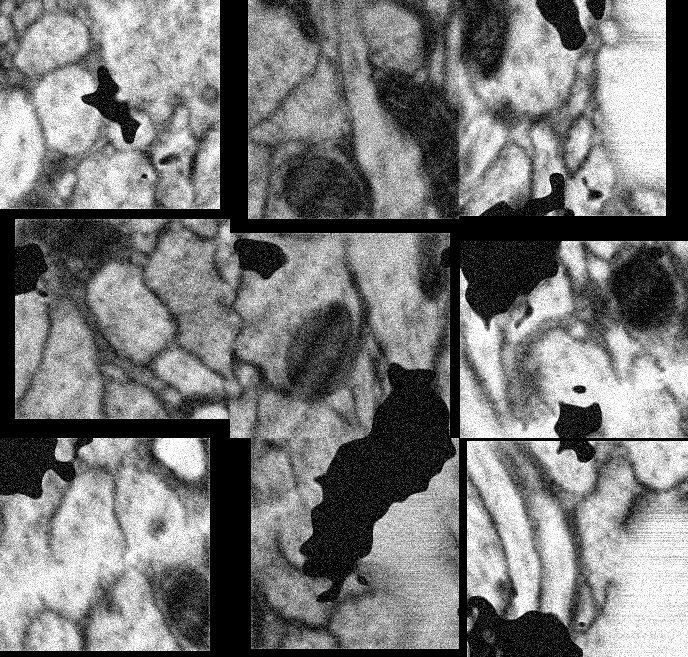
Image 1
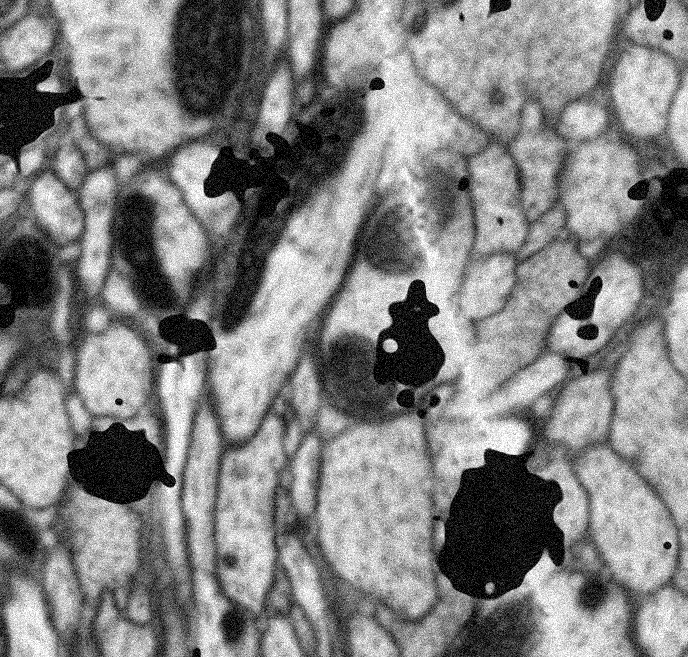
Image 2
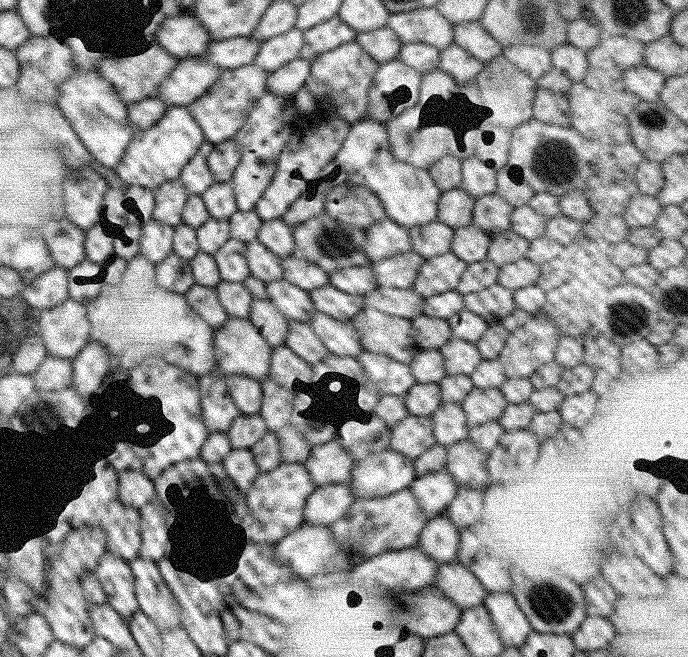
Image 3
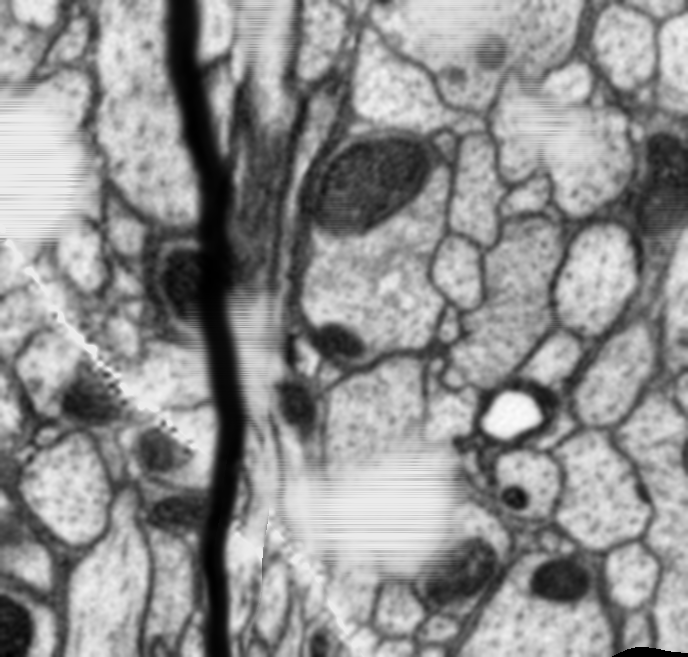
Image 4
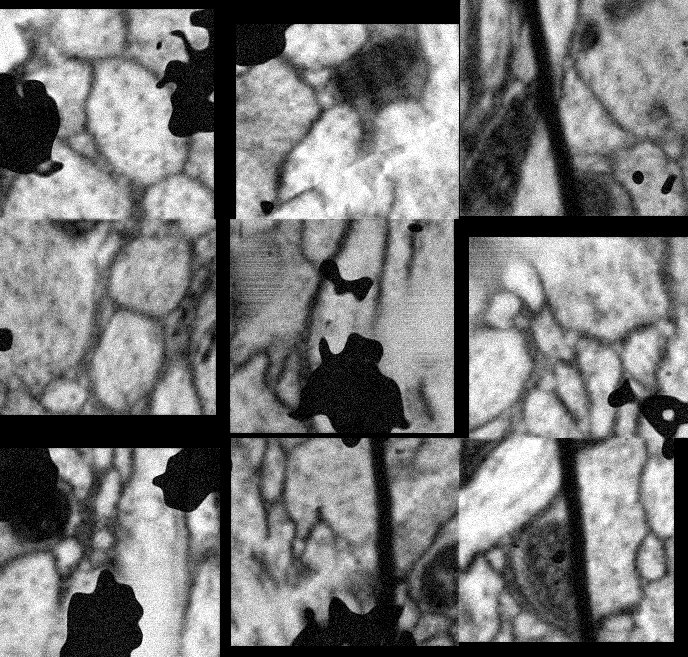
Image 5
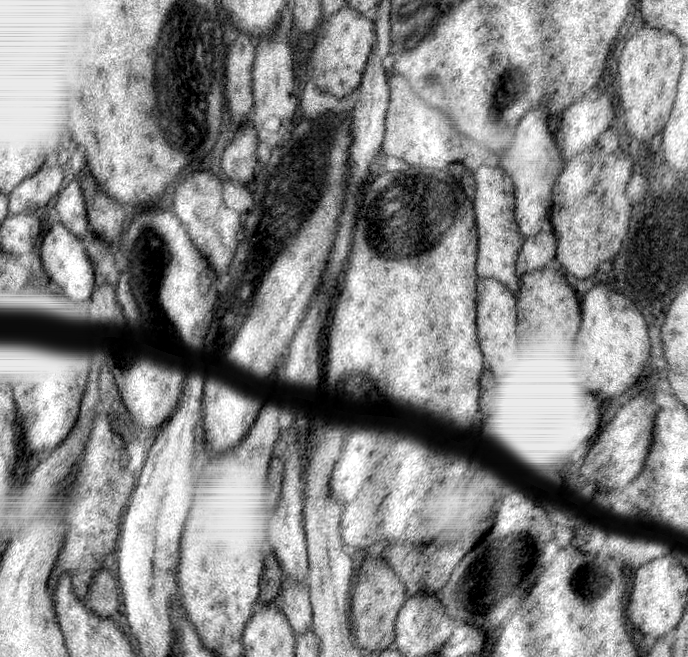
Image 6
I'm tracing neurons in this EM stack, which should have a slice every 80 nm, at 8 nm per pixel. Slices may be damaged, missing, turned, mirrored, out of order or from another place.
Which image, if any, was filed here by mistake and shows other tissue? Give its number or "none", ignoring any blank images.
3

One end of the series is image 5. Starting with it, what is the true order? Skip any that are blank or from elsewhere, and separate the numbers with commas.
5, 1, 2, 6, 4

